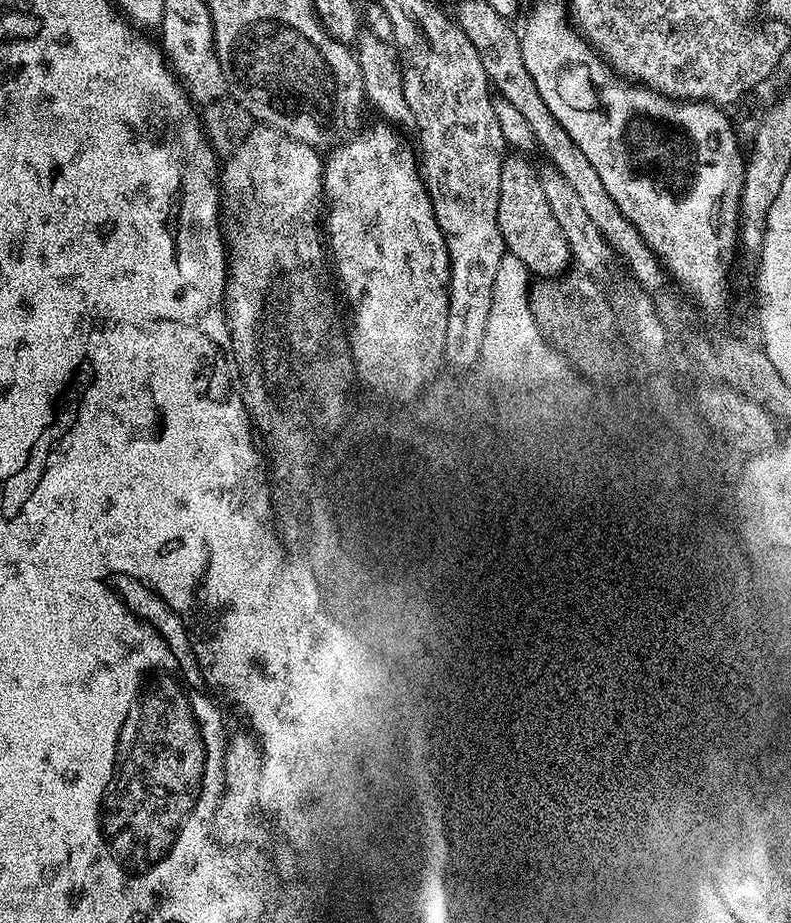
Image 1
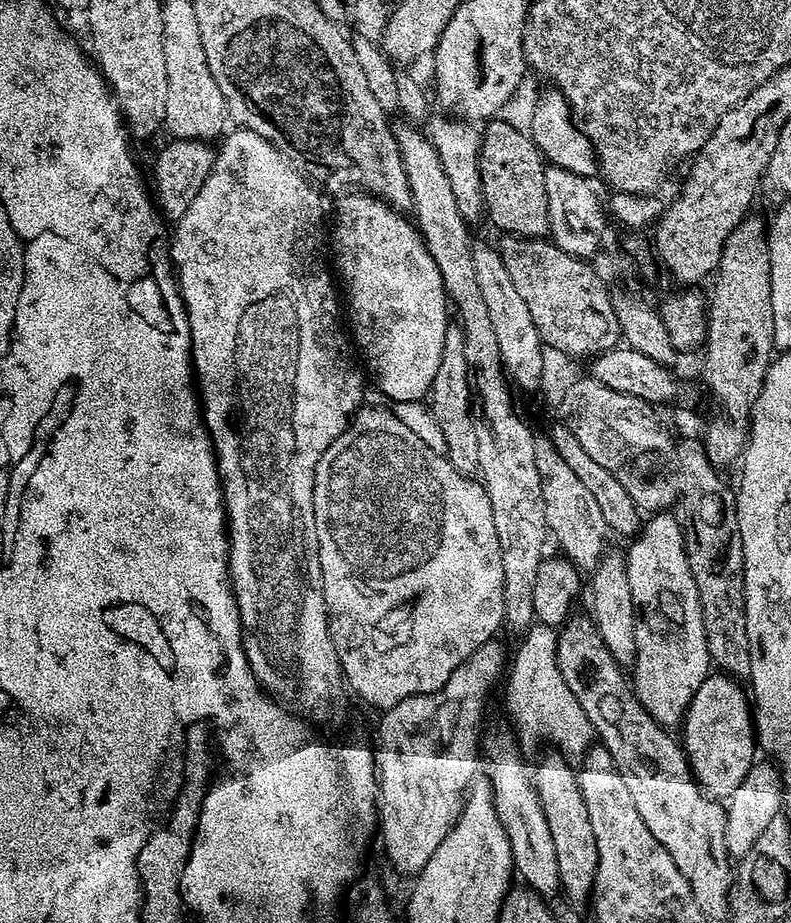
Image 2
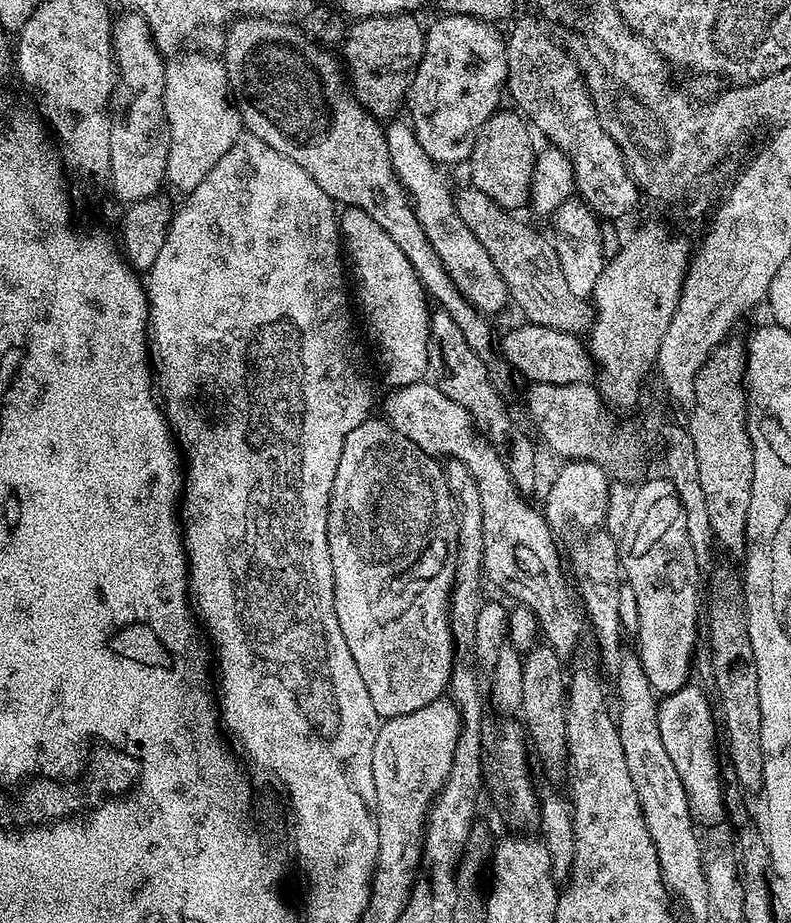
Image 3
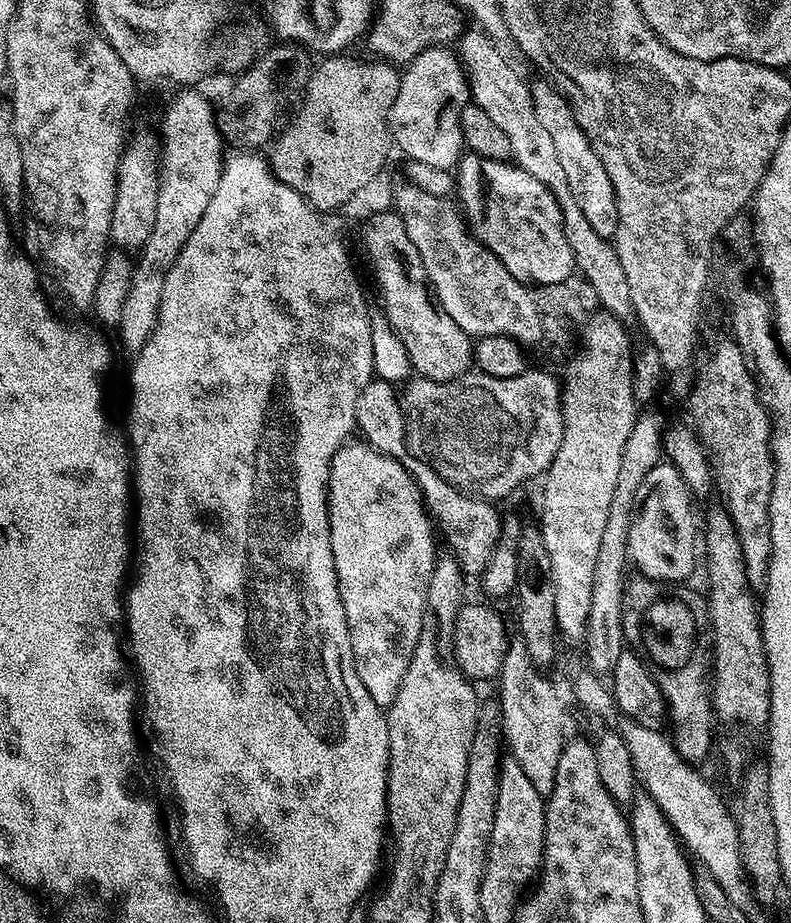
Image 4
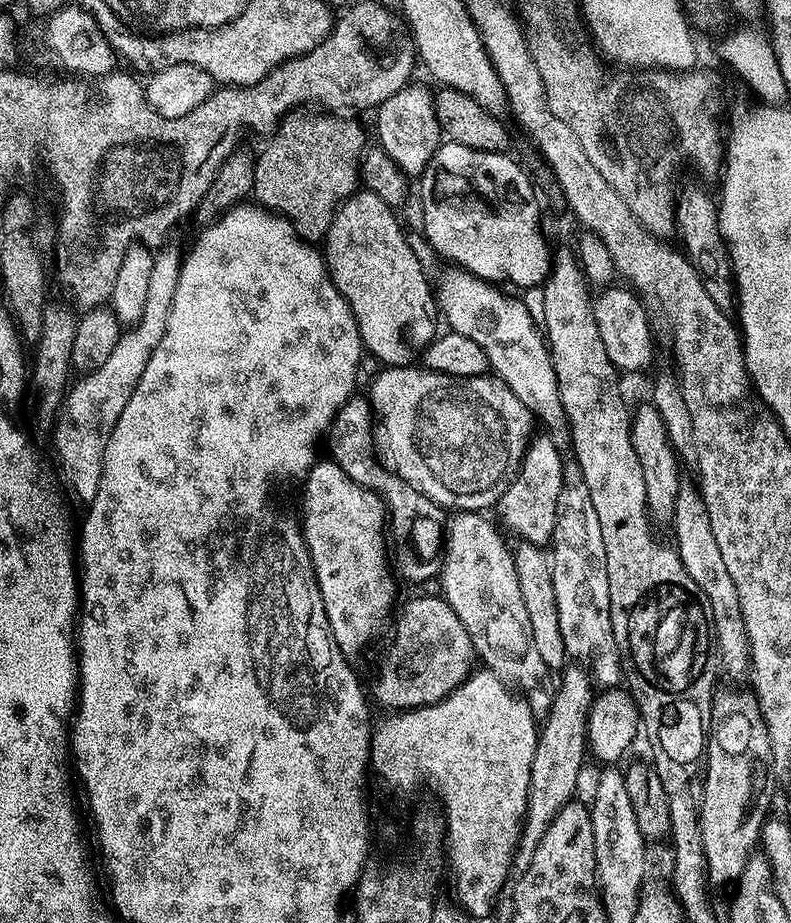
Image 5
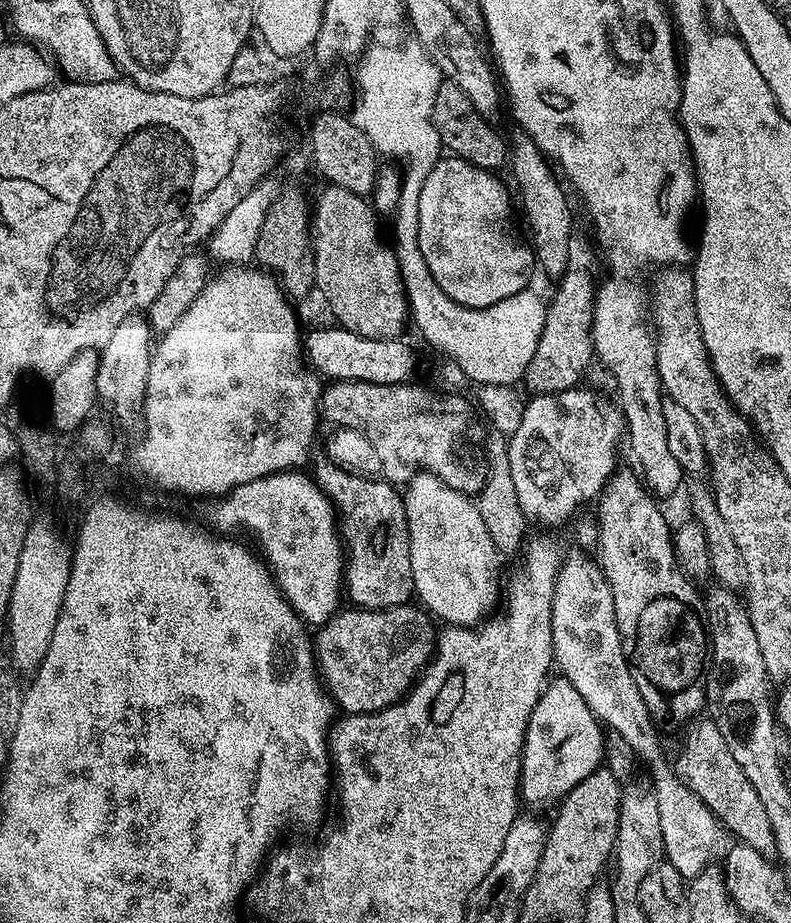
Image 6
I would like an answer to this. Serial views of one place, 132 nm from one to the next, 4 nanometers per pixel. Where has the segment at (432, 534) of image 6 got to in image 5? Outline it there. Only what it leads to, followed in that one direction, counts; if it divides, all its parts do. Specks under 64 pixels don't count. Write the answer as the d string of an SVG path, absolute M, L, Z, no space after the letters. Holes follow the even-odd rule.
M459 511L453 516L446 524L446 543L438 573L439 591L464 624L475 655L485 663L485 669L508 687L524 693L535 715L545 715L551 707L552 694L542 686L550 670L535 647L530 616L523 605L514 568L513 551L496 530L497 525L484 518L483 513Z

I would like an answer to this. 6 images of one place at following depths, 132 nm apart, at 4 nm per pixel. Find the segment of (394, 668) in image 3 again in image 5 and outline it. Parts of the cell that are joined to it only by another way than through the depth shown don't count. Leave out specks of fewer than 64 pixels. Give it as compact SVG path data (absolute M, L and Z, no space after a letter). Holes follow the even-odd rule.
M330 458L317 459L308 475L303 477L303 484L304 509L298 515L298 523L312 559L318 590L322 594L326 618L330 622L330 634L344 656L355 658L371 640L379 638L383 628L385 631L389 627L390 617L397 603L397 581L390 567L390 548L386 543L384 502L377 492L358 486L358 482L349 478L346 470L342 470L342 466L338 466Z

